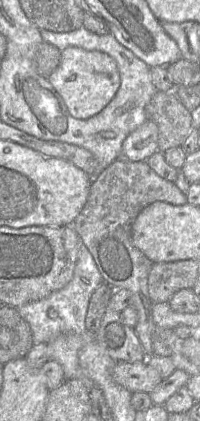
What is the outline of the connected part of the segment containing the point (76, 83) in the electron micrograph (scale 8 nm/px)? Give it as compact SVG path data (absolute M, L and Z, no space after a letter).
M75 46L61 51L60 63L48 80L62 97L70 115L79 120L86 120L101 112L120 87L120 74L114 58L98 50Z

